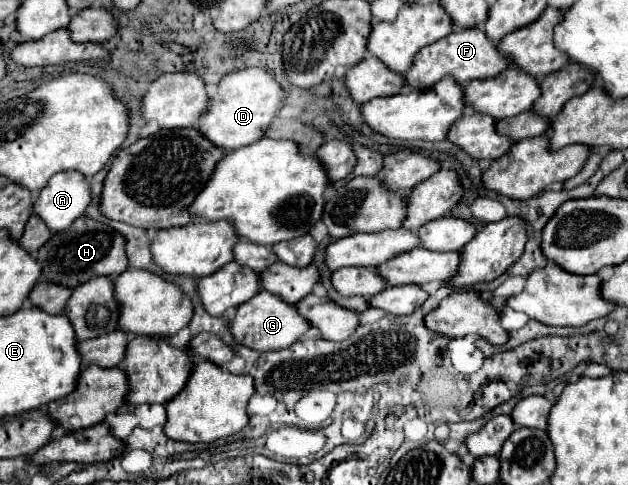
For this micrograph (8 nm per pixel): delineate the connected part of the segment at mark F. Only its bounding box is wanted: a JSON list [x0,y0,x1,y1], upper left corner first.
[406,27,510,89]

